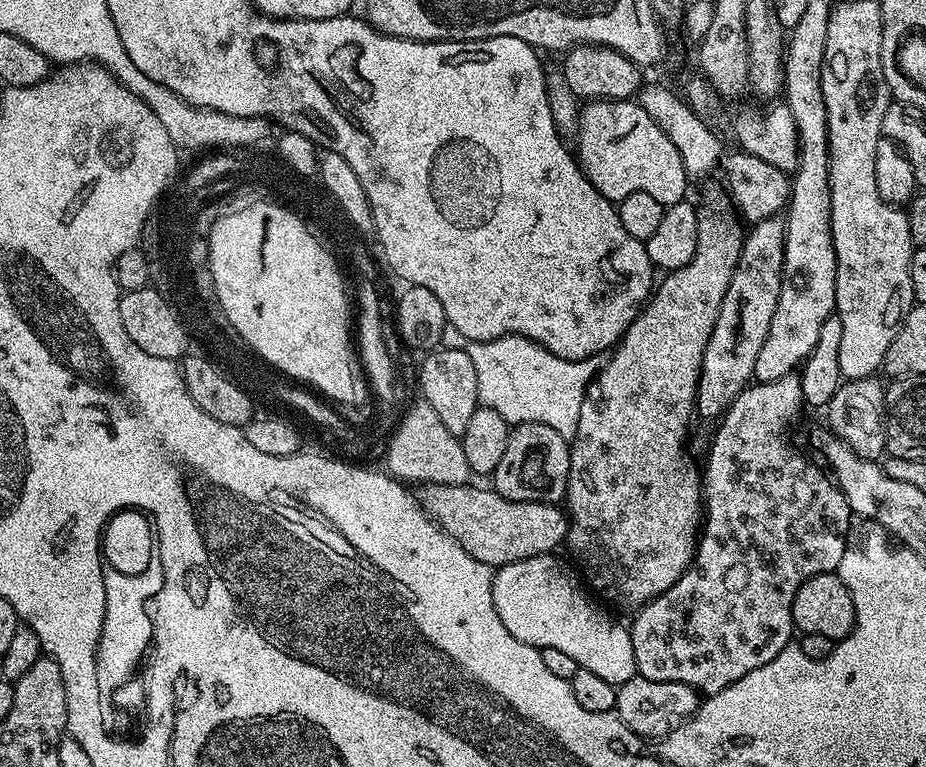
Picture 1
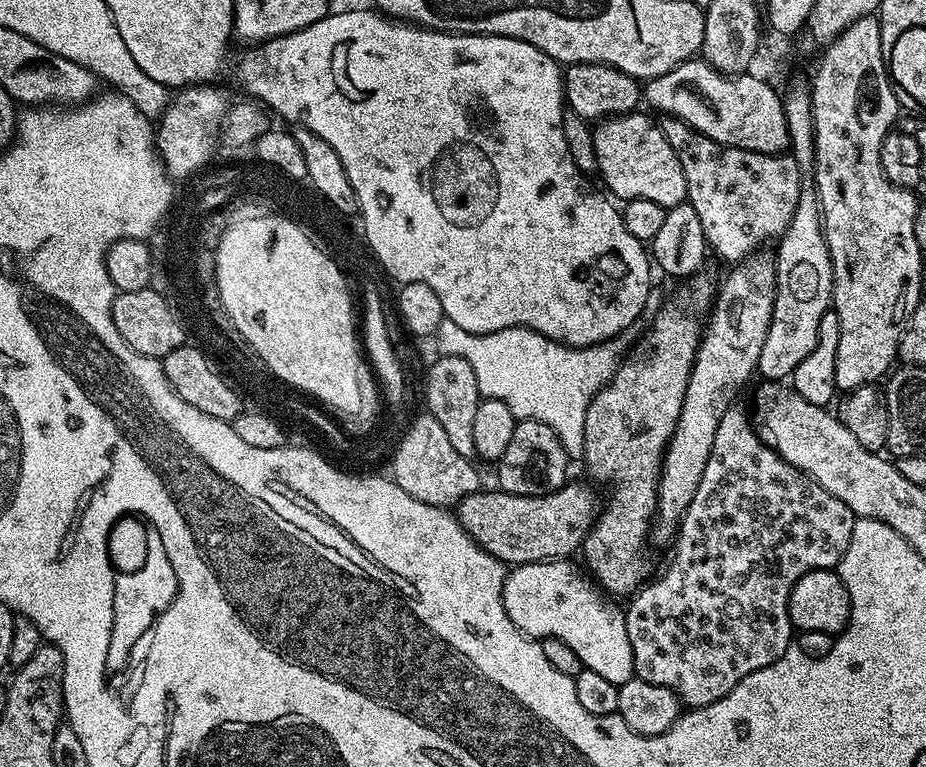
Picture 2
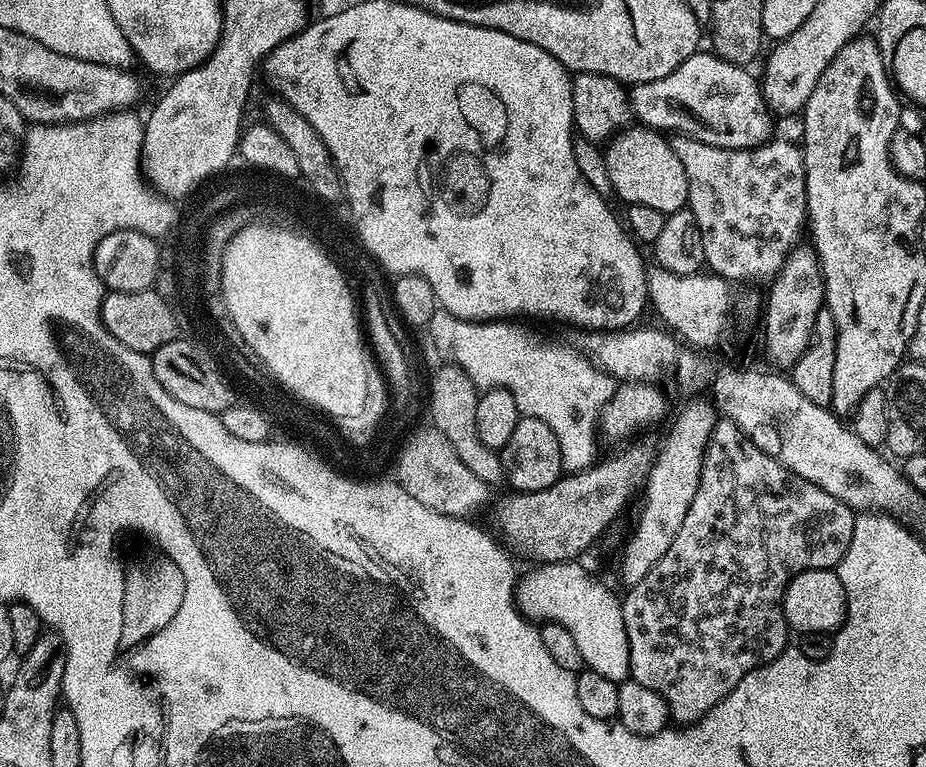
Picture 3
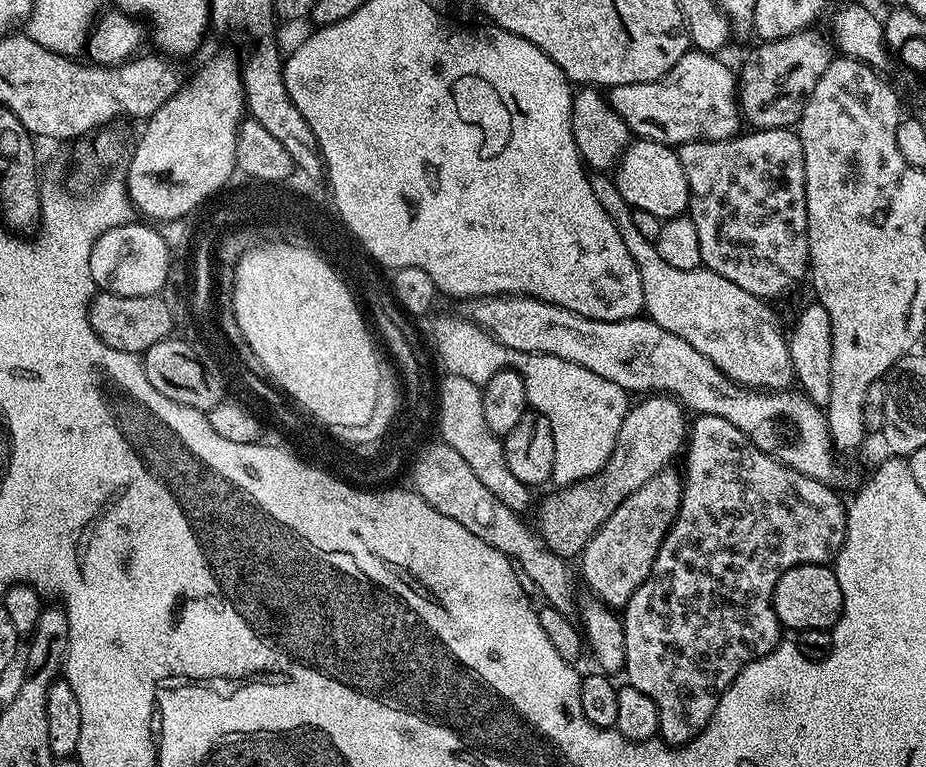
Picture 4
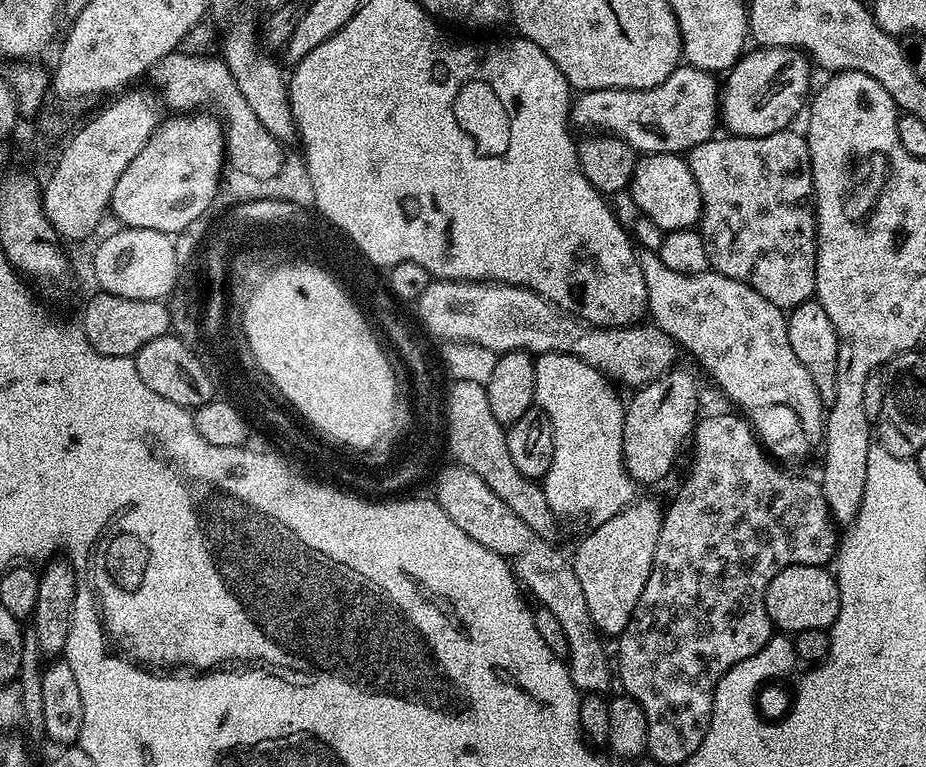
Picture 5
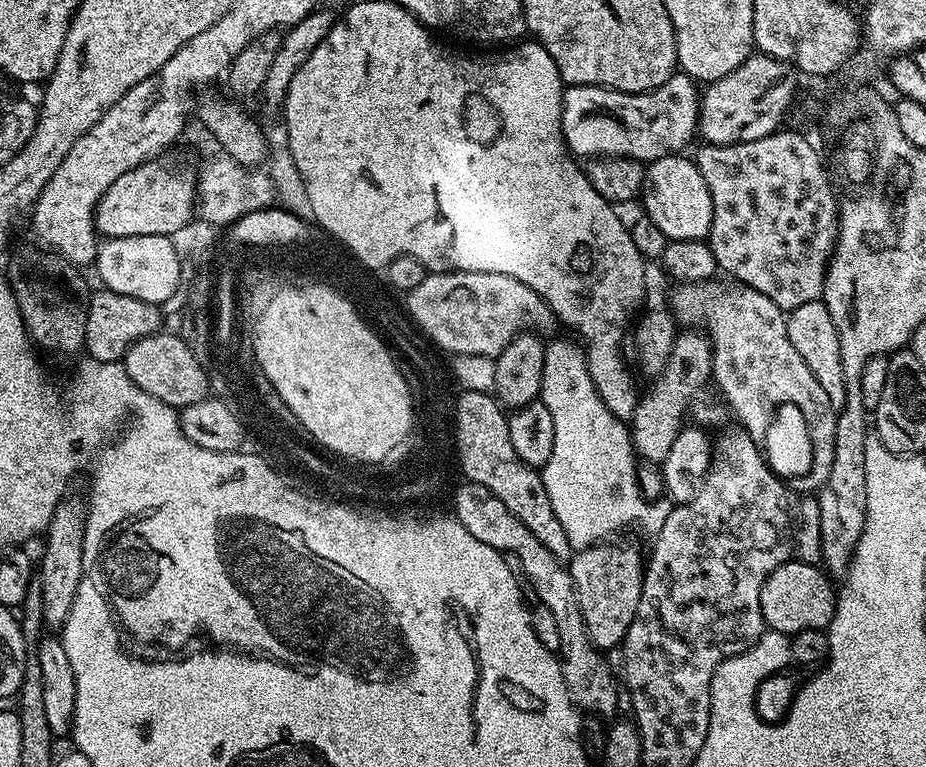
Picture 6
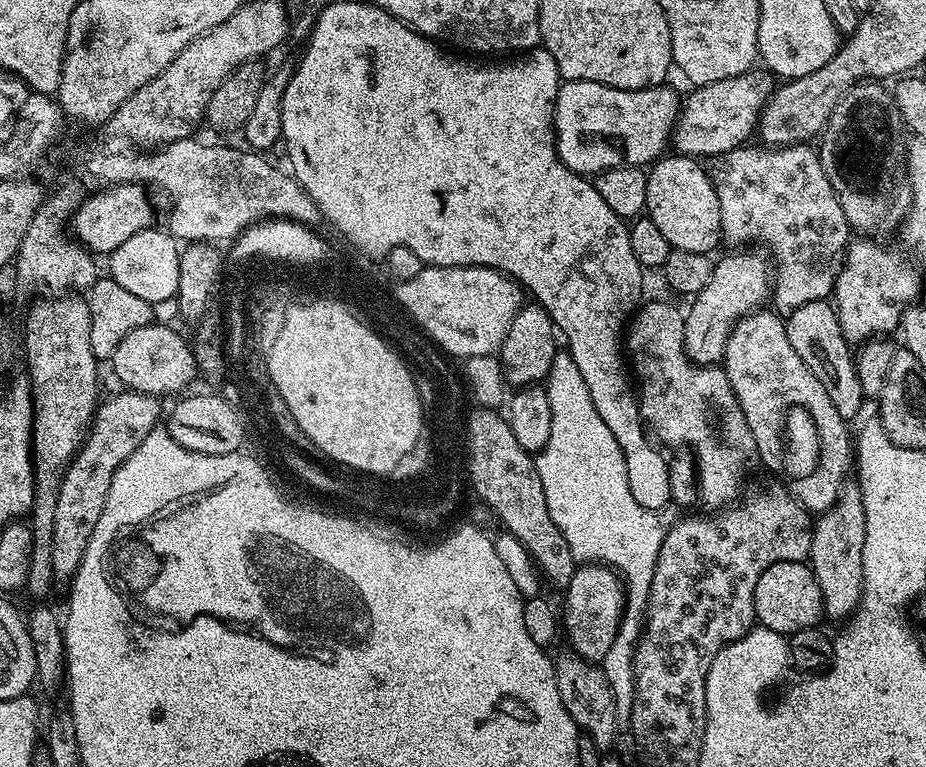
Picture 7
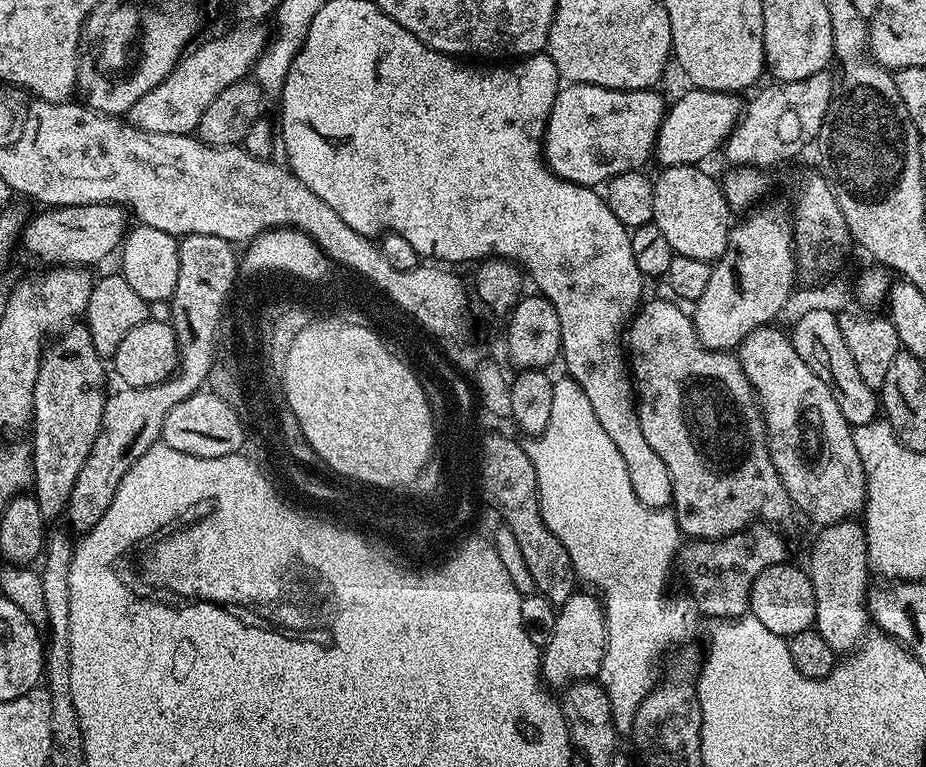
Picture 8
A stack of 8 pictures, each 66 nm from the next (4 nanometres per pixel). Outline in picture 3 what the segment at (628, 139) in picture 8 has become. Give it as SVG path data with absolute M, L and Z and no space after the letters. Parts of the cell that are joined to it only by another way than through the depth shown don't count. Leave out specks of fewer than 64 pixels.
M698 50L686 62L682 62L666 78L658 78L654 82L642 82L631 85L630 99L632 101L633 117L643 127L652 128L661 134L683 134L693 136L695 140L706 142L719 148L756 148L759 144L767 144L773 139L773 113L764 101L764 90L759 79L748 73L747 67L732 64L717 56L715 51Z

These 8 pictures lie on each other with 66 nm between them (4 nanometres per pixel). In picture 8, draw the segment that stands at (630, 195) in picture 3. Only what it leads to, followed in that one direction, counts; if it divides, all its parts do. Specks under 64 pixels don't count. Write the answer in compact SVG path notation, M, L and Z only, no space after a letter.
M679 164L664 168L661 176L655 177L652 223L662 230L675 255L715 262L728 248L734 212L726 202L721 181L704 170L695 164Z

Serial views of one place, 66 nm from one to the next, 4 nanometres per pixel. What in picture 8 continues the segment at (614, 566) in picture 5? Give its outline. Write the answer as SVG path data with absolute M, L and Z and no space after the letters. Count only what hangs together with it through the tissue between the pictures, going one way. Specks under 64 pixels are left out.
M578 590L573 596L566 598L566 602L559 605L556 613L554 634L550 634L550 642L542 649L542 675L545 685L563 690L577 680L599 677L607 641L608 627L601 597L588 590Z

